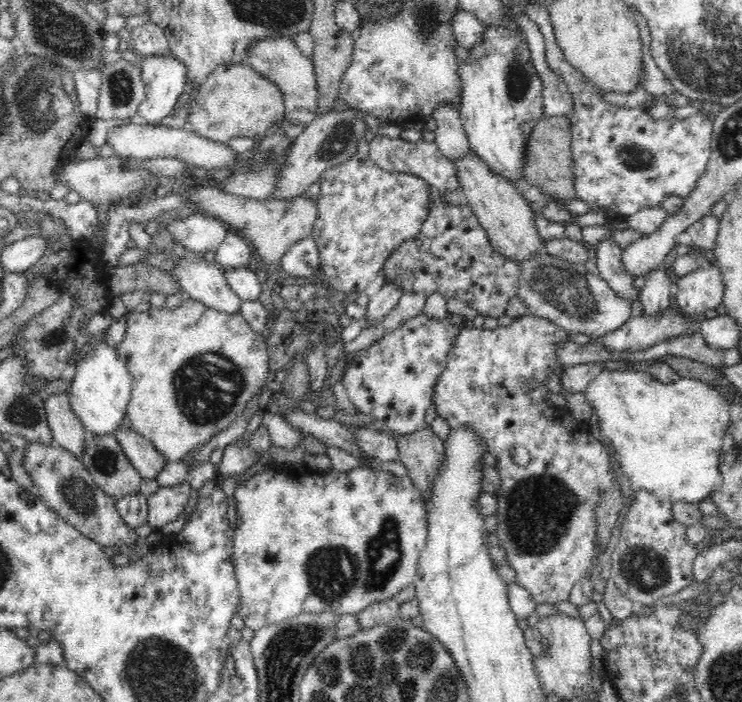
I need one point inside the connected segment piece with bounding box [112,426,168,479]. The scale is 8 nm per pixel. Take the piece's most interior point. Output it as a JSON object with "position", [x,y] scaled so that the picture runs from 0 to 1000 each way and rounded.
{"position":[191,645]}

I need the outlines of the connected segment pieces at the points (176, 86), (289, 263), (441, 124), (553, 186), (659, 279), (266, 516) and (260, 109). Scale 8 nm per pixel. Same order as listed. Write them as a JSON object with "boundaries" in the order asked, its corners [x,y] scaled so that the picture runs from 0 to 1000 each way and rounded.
{"boundaries":[[[[235,77],[191,81],[190,87],[190,111],[195,121],[197,141],[187,152],[186,162],[197,171],[198,178],[222,177],[249,142],[255,127],[253,98]]],[[[422,338],[403,342],[379,368],[379,383],[391,392],[420,395],[433,382],[430,356]]],[[[600,150],[585,157],[582,165],[588,171],[589,185],[586,204],[598,222],[608,228],[625,225],[631,217],[635,217],[633,204],[631,201],[624,175],[617,168],[617,155]]],[[[763,165],[728,168],[714,194],[706,219],[706,249],[709,258],[720,262],[732,276],[739,276],[757,288],[779,283],[774,264],[774,235],[771,235],[770,172]]],[[[887,379],[875,390],[860,425],[865,432],[864,452],[883,452],[900,440],[903,430],[903,393],[894,379]]],[[[487,662],[477,667],[474,672],[458,672],[447,667],[442,675],[429,677],[418,674],[415,681],[389,678],[383,668],[373,672],[353,671],[344,675],[329,687],[329,691],[317,698],[318,732],[321,734],[317,746],[315,791],[314,803],[317,805],[317,821],[321,829],[321,839],[326,856],[323,858],[321,876],[329,883],[330,892],[342,900],[349,895],[363,889],[375,889],[385,883],[399,880],[404,875],[434,875],[447,869],[457,876],[477,875],[482,876],[501,860],[512,859],[534,849],[542,838],[547,838],[558,830],[563,816],[566,791],[575,775],[575,726],[569,714],[569,702],[558,694],[558,688],[550,679],[536,679],[522,670],[501,670],[497,664]]],[[[332,90],[299,91],[271,121],[267,138],[253,155],[253,179],[261,191],[296,205],[315,195],[348,198],[384,171],[384,141],[377,125]]]]}

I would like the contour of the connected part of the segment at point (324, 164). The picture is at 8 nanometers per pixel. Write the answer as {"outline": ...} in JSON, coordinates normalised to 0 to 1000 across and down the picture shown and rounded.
{"outline":[[[447,155],[441,161],[415,177],[391,208],[391,217],[385,219],[385,236],[375,248],[376,268],[368,278],[369,285],[391,285],[410,278],[418,262],[426,259],[437,242],[461,234],[477,222],[482,202],[492,197],[493,188],[499,185],[496,177],[485,165],[478,165],[472,155],[460,160]]]}

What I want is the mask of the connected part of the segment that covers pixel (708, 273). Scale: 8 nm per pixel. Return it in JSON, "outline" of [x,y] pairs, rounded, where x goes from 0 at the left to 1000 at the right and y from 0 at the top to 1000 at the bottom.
{"outline":[[[968,376],[942,382],[912,399],[910,425],[914,439],[927,452],[949,447],[970,436],[976,422],[976,400]]]}

